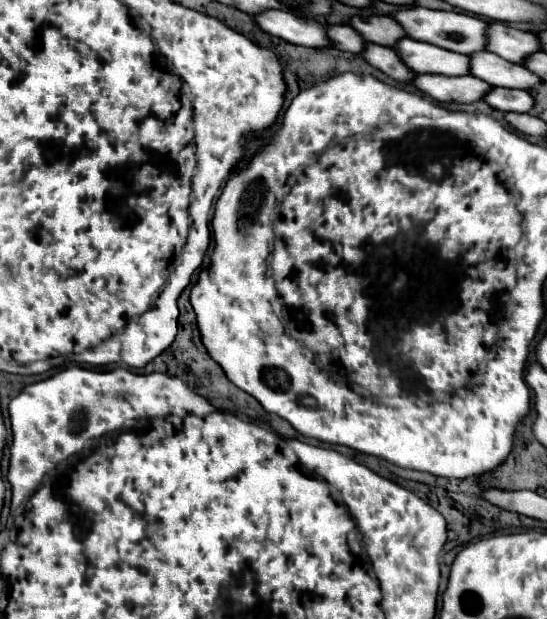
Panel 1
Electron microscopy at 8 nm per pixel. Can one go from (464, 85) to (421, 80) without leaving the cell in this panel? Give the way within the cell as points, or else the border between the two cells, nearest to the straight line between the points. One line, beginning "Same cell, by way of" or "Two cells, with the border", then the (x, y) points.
Same cell, by way of (443, 85)

